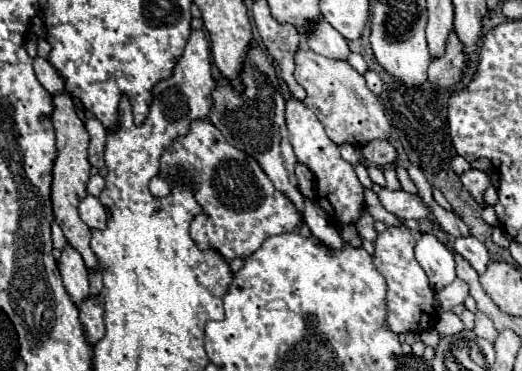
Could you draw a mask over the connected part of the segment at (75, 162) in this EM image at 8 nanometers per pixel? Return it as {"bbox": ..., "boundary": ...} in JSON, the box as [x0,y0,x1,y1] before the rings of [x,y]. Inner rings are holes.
{"bbox":[52,93,100,271],"boundary":[[[68,93],[56,95],[54,97],[54,115],[52,115],[52,123],[56,129],[56,147],[58,147],[58,157],[54,161],[54,181],[52,181],[52,209],[54,209],[54,219],[60,225],[60,229],[64,231],[68,243],[82,255],[86,269],[88,271],[96,271],[100,269],[96,255],[90,249],[90,227],[80,219],[78,215],[78,203],[88,195],[86,193],[86,183],[90,179],[90,163],[86,157],[88,151],[88,141],[90,135],[84,127],[84,123],[78,119],[76,111],[74,111],[74,103],[70,99]]]}

